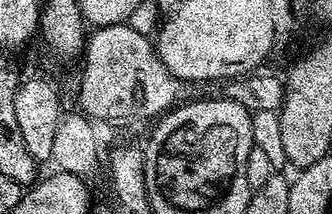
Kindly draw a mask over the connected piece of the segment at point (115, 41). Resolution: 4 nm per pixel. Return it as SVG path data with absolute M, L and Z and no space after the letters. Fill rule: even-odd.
M127 23L94 28L80 57L82 73L78 76L78 104L85 115L95 122L101 120L150 120L161 117L179 103L183 81L178 80L160 62L150 36L138 34Z

